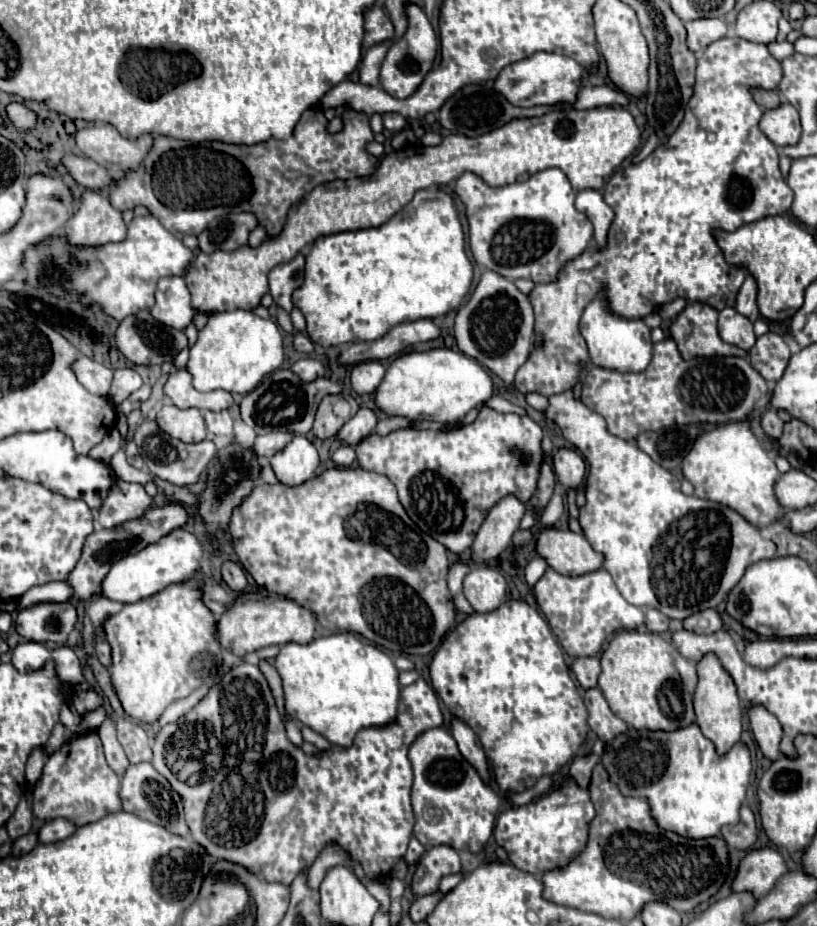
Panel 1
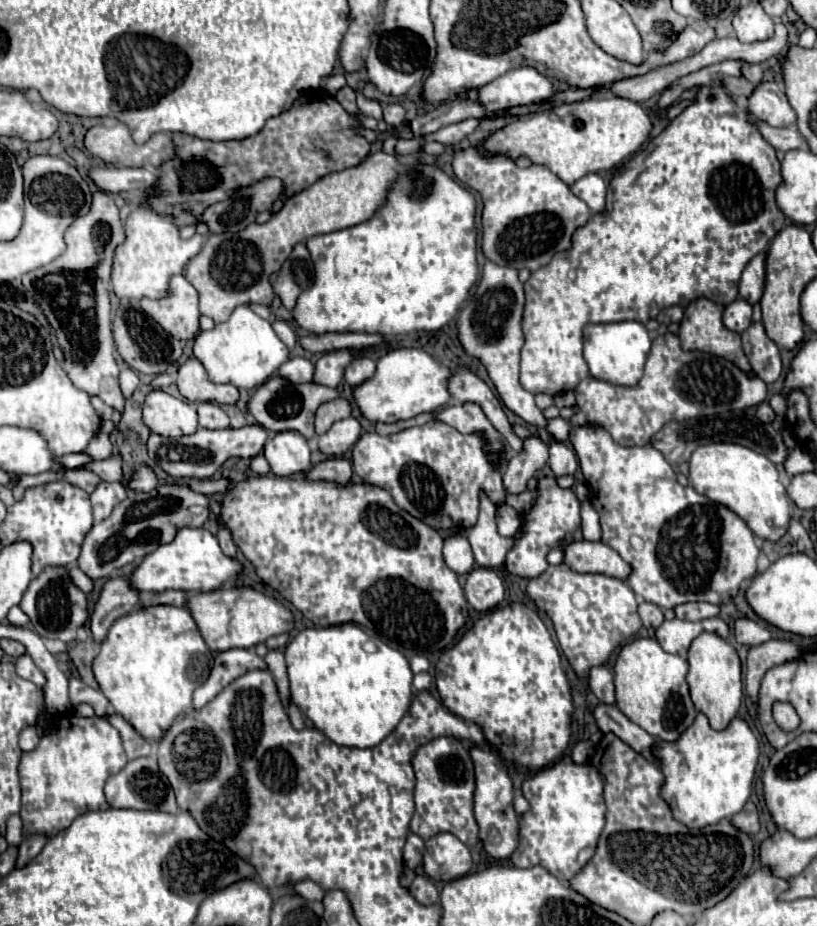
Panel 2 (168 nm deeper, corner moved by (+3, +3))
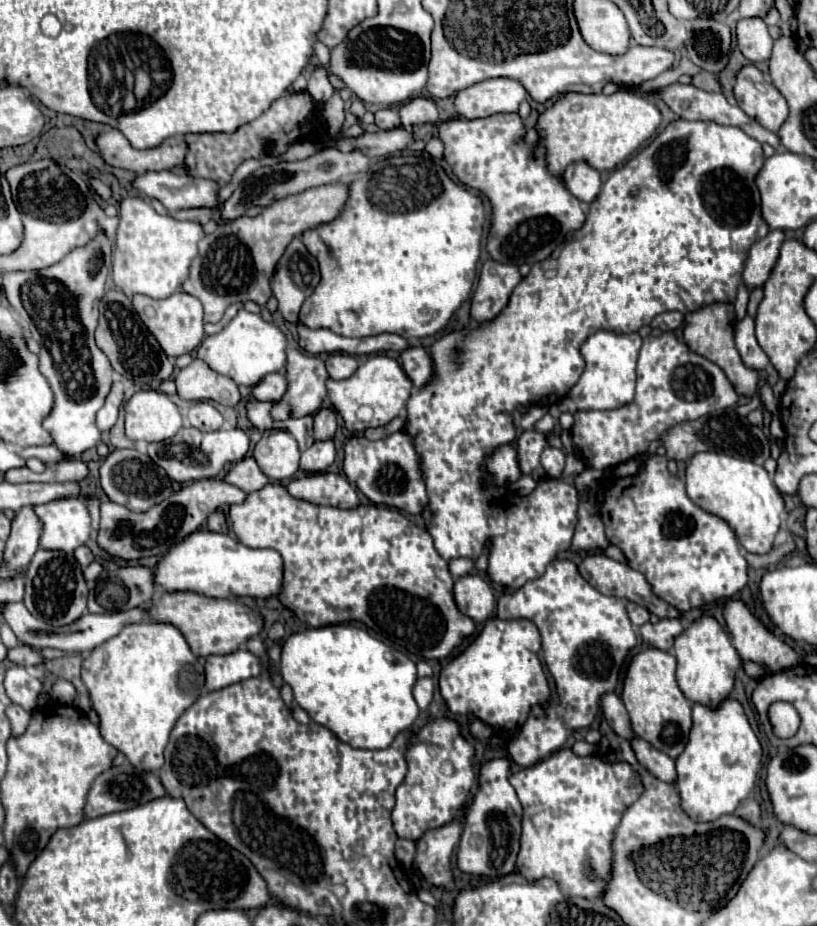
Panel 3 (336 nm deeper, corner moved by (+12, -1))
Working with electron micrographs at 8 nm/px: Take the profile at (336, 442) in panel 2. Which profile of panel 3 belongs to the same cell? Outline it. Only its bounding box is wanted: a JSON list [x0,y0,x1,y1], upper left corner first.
[300,439,336,473]

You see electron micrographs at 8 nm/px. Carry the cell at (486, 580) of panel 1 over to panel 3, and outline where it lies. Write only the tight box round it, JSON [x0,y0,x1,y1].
[454,575,496,623]

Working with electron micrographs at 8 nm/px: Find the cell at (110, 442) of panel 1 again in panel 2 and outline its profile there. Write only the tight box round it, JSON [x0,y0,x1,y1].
[59,453,93,467]

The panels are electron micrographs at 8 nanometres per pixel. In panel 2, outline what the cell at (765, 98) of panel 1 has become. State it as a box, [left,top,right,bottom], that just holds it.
[723,77,755,103]

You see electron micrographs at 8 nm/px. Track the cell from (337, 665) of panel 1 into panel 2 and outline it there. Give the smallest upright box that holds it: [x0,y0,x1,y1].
[285,623,413,749]

